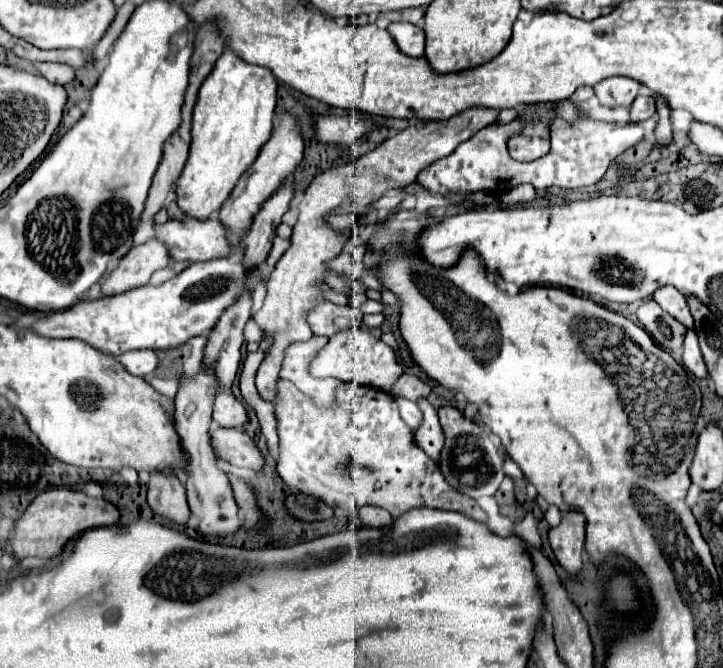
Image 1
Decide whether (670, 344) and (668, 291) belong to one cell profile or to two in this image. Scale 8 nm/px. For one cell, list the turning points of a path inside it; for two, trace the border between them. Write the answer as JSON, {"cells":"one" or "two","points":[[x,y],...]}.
{"cells":"two","points":[[652,299],[664,311],[672,315],[674,319],[685,325],[687,330]]}

